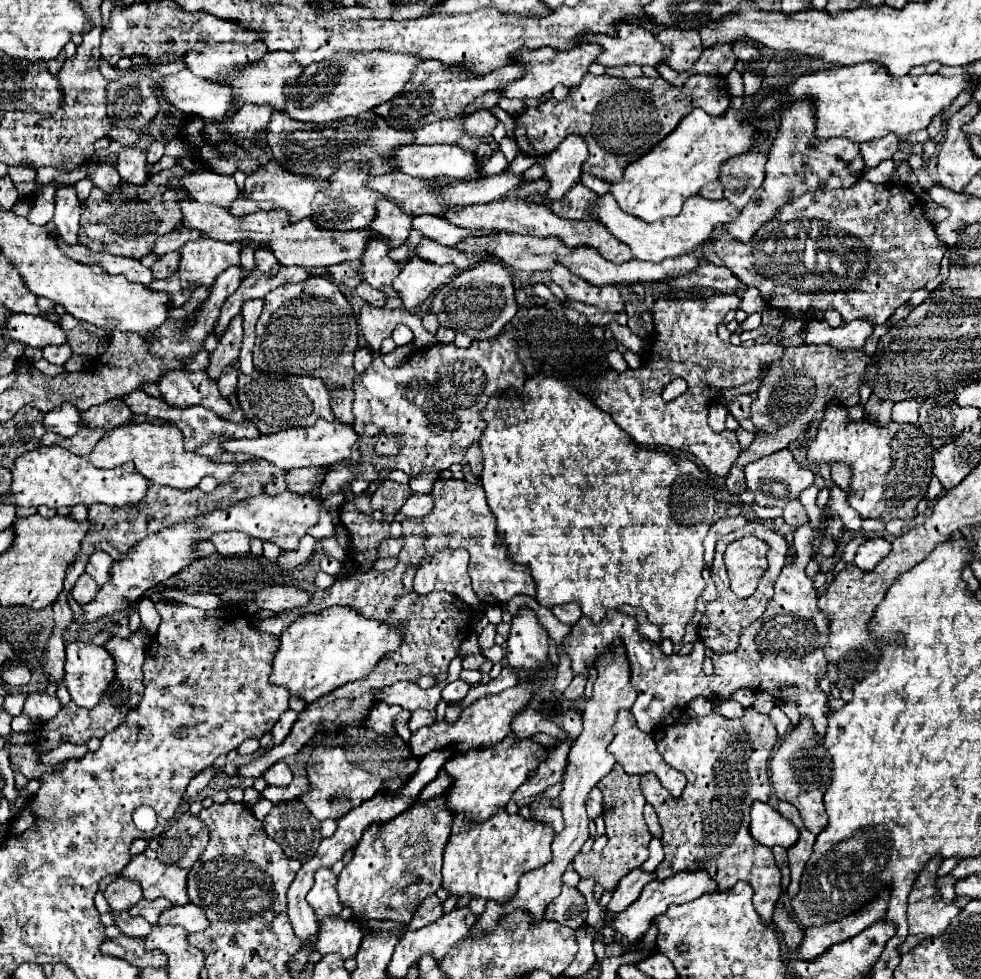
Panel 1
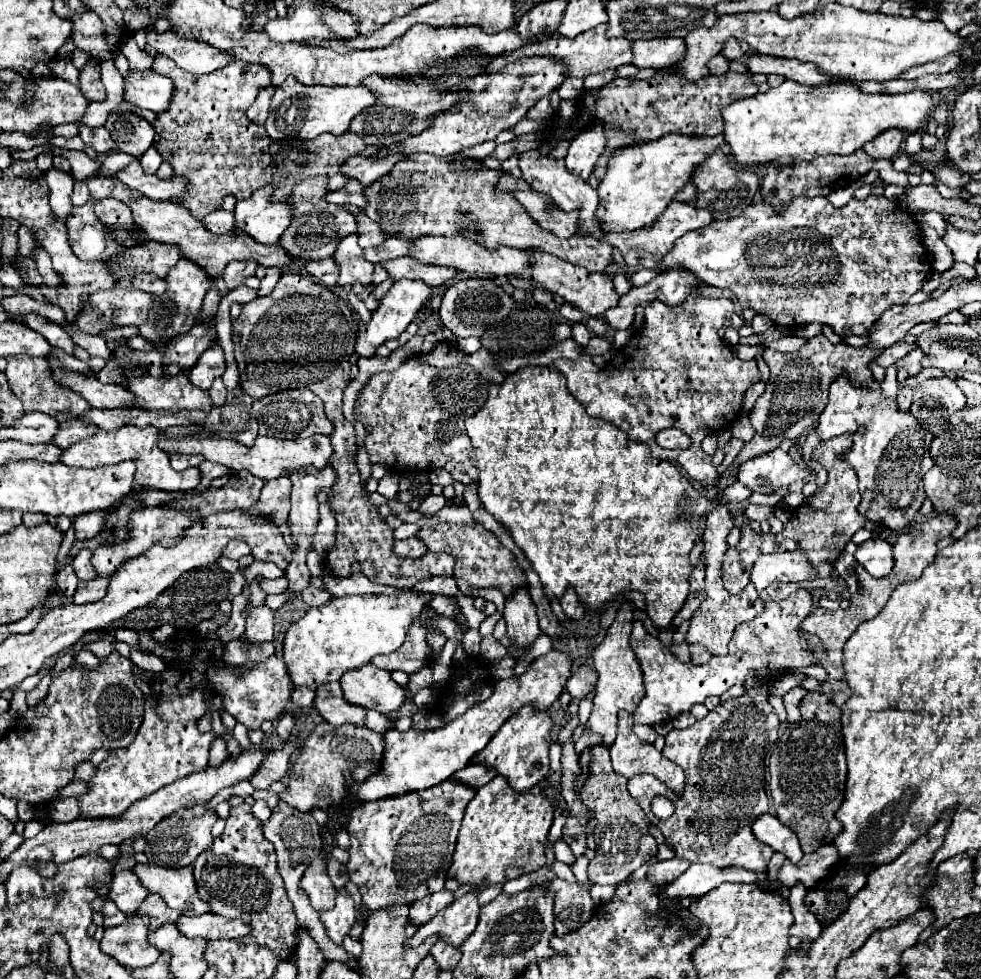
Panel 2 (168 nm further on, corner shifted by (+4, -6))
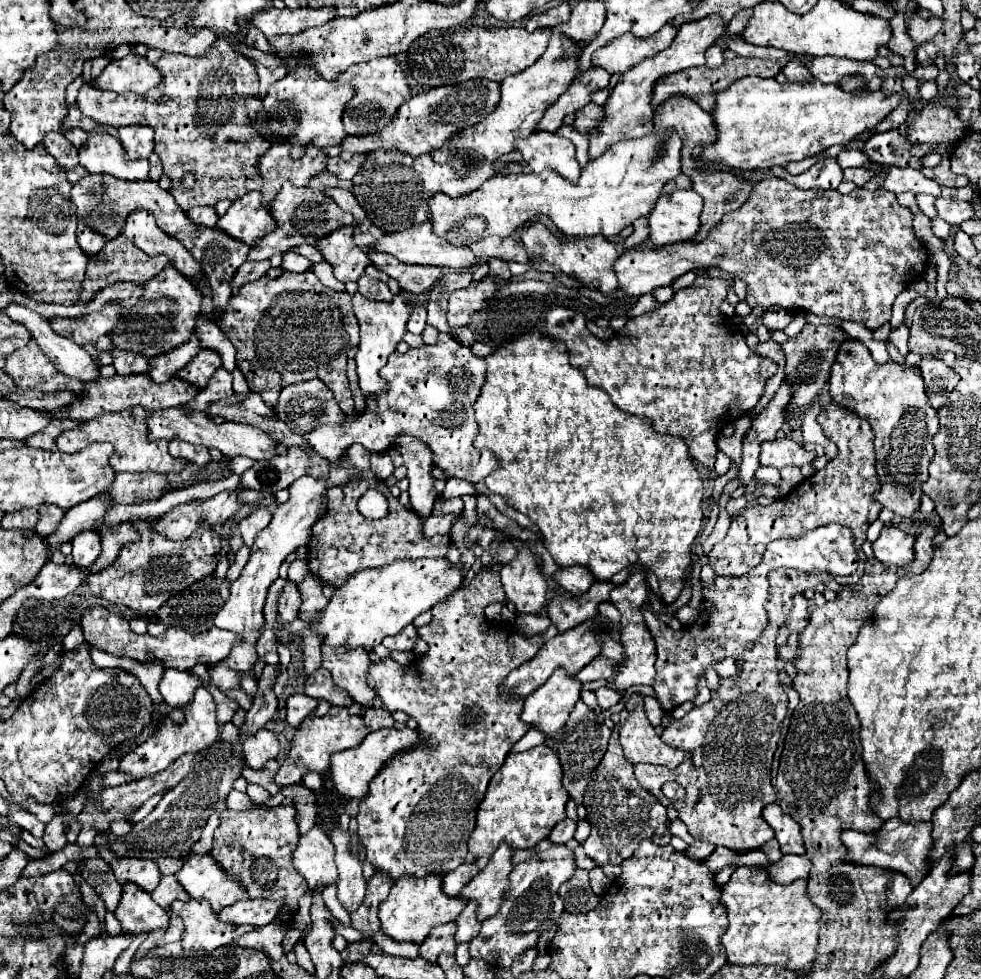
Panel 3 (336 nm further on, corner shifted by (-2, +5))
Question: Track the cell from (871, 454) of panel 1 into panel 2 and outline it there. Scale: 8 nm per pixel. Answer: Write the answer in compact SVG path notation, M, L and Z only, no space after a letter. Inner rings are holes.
M846 374L836 378L834 384L830 386L830 400L824 412L820 414L820 424L816 432L820 440L830 440L842 434L852 436L852 448L844 452L844 460L852 464L852 468L858 474L858 484L860 484L860 494L862 494L862 500L858 506L860 514L872 520L874 524L886 526L890 530L896 530L896 532L906 530L914 522L914 516L926 498L922 480L924 480L924 474L932 468L932 460L930 460L932 434L926 432L916 420L910 420L910 414L898 414L894 400L882 398L878 390L868 390L868 388L854 390L854 386L846 382Z

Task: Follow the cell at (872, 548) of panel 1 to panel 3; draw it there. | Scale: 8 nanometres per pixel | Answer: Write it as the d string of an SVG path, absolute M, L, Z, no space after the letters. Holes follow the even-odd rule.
M884 527L882 535L872 543L872 549L884 565L902 567L914 559L914 537L896 527Z

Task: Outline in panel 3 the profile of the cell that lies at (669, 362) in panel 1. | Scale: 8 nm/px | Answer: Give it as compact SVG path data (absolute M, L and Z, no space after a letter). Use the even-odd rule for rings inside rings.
M698 275L690 287L676 291L674 297L668 303L662 303L656 311L628 319L628 323L608 341L600 341L592 335L584 313L570 307L550 309L546 315L546 329L550 335L566 343L570 365L584 373L588 385L604 389L618 409L652 419L658 433L682 437L694 461L714 467L720 429L754 409L764 395L766 381L776 373L776 363L756 355L746 345L746 337L738 325L720 311L720 303L726 299L728 287L730 285L724 277Z

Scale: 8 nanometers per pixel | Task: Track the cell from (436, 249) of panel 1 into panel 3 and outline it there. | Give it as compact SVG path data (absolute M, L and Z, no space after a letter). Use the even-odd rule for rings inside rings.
M368 251L368 257L376 269L388 273L388 277L398 281L400 289L410 291L410 293L430 291L434 283L442 277L442 267L438 269L438 267L406 265L406 263L400 263L394 255L378 253L378 251Z

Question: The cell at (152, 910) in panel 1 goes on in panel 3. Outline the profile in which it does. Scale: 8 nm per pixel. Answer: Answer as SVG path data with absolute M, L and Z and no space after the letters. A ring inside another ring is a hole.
M174 875L162 877L160 885L150 895L160 907L170 907L176 899L180 899L180 901L188 901L190 899L190 895L184 891L184 887L178 883L178 879Z

